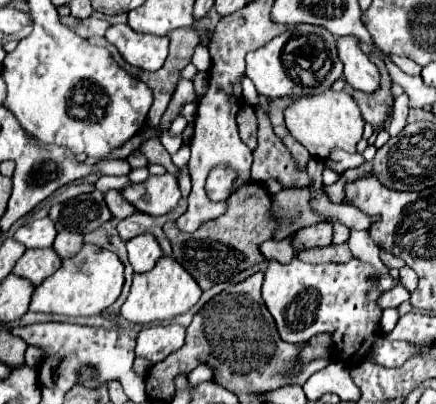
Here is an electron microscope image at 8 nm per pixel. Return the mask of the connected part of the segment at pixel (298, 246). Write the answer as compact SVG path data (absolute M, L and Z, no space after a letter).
M310 226L292 234L294 252L302 252L310 248L324 248L330 244L332 244L332 226Z

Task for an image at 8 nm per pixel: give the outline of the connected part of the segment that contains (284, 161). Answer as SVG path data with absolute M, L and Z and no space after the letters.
M256 108L258 116L258 148L254 150L251 177L258 182L277 179L282 188L306 188L312 184L306 170L300 170L288 148L272 132L272 124L264 110Z

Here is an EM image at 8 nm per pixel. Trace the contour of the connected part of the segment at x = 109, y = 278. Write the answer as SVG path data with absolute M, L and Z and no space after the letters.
M84 244L84 248L68 260L62 260L62 266L36 286L30 302L32 312L46 314L64 314L64 316L96 316L106 310L122 292L124 284L124 266L118 256L110 250L104 250L94 244Z

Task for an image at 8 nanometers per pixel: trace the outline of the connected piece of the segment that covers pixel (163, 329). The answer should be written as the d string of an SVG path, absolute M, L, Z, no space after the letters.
M164 324L164 326L150 326L140 330L136 356L146 358L150 362L162 362L168 354L182 348L184 344L184 326L180 324Z

